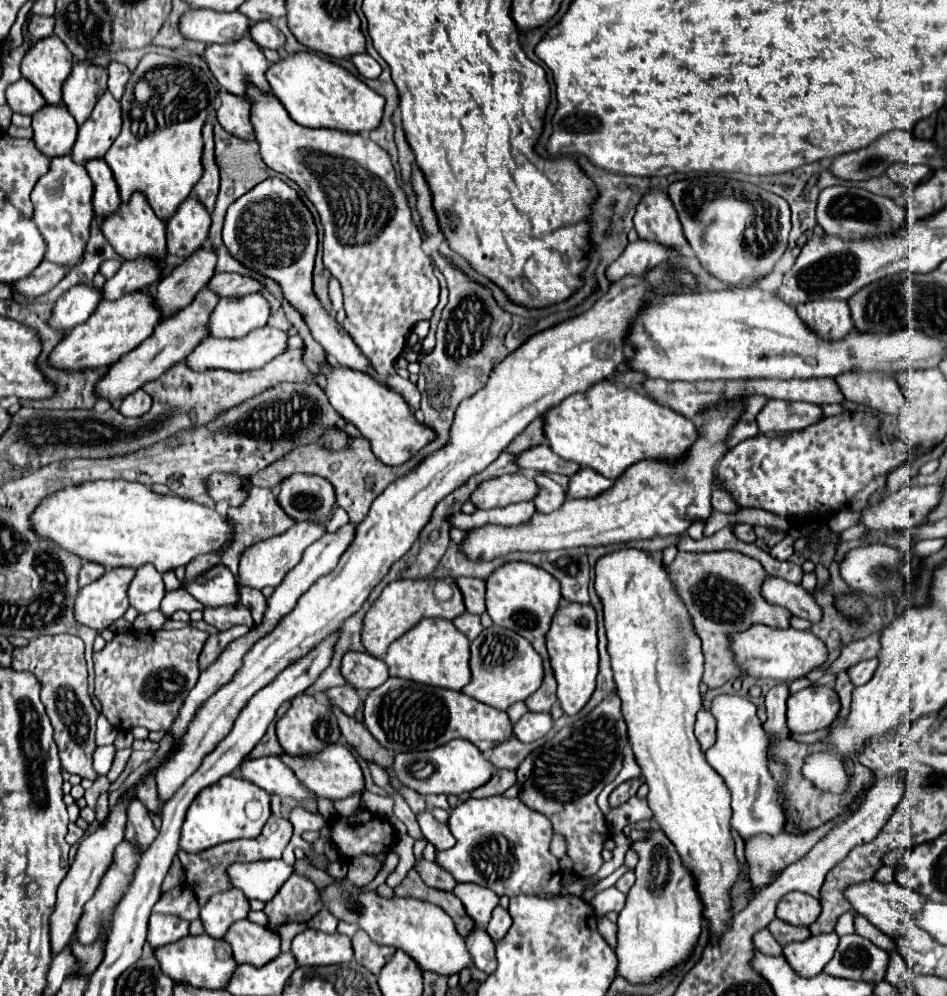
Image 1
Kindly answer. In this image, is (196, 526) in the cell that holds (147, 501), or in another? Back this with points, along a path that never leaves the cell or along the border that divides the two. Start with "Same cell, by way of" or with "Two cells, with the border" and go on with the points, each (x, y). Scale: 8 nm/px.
Same cell, by way of (173, 513)

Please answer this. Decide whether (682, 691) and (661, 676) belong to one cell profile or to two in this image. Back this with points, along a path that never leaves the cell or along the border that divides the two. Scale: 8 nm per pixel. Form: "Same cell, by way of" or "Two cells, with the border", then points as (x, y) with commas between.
Same cell, by way of (683, 685)

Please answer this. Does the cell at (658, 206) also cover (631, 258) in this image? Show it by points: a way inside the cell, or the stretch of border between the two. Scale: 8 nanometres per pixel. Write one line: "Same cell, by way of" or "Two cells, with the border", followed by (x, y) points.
Two cells, with the border (640, 239), (645, 239), (646, 241), (653, 241), (659, 243), (660, 245), (663, 245), (665, 248), (672, 250), (674, 252), (674, 255)

